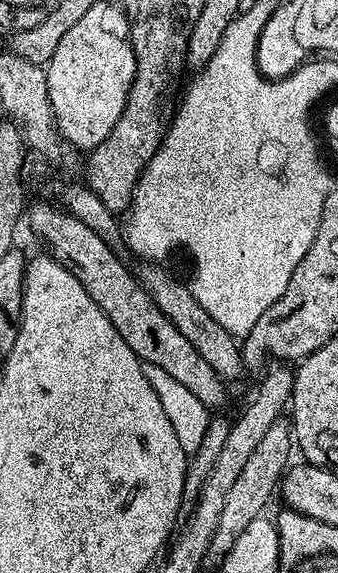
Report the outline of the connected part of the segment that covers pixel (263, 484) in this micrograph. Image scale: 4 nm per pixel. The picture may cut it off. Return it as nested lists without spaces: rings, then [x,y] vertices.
[[[282,421],[274,423],[272,429],[268,429],[268,433],[264,433],[260,445],[256,445],[255,451],[248,456],[248,462],[245,463],[240,477],[236,477],[236,481],[228,493],[224,510],[220,513],[220,521],[216,524],[216,533],[212,533],[209,549],[211,556],[221,557],[230,552],[232,545],[236,543],[236,537],[240,537],[240,533],[244,533],[244,529],[248,529],[248,525],[252,525],[252,521],[259,519],[265,512],[262,510],[265,509],[270,494],[273,491],[275,494],[284,472],[291,466],[292,431],[287,424],[286,427],[284,424],[285,422]]]

